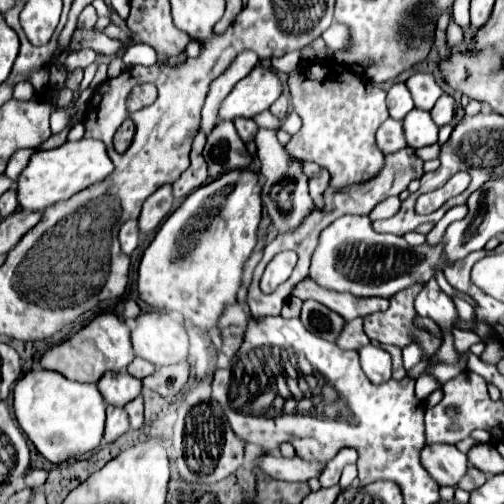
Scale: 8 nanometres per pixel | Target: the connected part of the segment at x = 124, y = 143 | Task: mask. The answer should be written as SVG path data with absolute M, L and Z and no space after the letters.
M126 120L122 124L122 128L114 136L114 148L116 148L116 152L120 152L120 154L126 152L130 142L132 142L132 138L134 138L134 124L130 120Z

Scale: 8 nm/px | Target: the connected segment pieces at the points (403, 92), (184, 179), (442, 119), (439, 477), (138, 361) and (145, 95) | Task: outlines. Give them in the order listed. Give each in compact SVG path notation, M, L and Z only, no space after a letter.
M404 82L392 84L392 88L388 90L388 96L386 96L386 104L388 104L390 116L396 120L404 120L404 116L414 108L410 90L406 88Z
M198 130L198 134L194 136L194 142L192 142L192 152L190 152L190 168L174 182L174 196L176 198L186 198L188 194L192 194L194 190L198 190L206 178L208 178L208 172L206 172L206 162L202 158L202 148L204 148L204 140L206 140L206 134L204 130Z
M442 94L436 102L436 106L430 110L430 114L432 114L432 120L436 122L436 126L446 126L452 122L454 110L456 110L454 98L450 94Z
M430 444L422 450L422 464L440 486L456 488L468 472L468 456L452 444Z
M134 358L132 364L128 366L128 372L130 372L132 376L140 378L140 380L146 378L146 376L150 376L150 374L154 374L154 370L156 370L156 366L150 364L148 360L142 360L142 358Z
M140 84L134 86L128 96L128 110L140 110L156 100L156 86L154 84Z

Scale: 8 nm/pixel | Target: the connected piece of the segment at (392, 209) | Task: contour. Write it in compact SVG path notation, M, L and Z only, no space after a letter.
M388 198L386 202L382 202L382 204L378 204L368 216L372 218L372 220L382 220L382 218L390 218L390 216L394 216L396 212L398 212L398 208L400 208L400 198Z

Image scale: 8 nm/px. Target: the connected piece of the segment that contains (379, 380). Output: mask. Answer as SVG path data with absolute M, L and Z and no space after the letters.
M372 344L358 350L360 364L364 374L372 384L384 384L392 378L392 358L384 348L376 348Z

